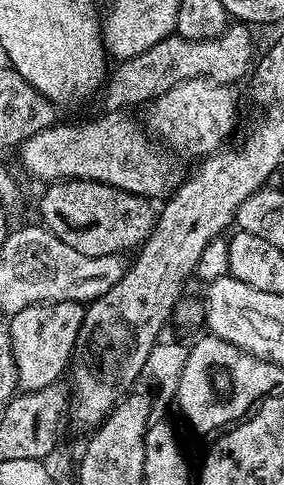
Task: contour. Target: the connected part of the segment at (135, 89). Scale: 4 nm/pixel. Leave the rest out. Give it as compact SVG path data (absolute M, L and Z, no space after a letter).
M244 22L230 23L223 34L210 40L188 40L179 35L155 42L151 50L130 60L120 61L117 69L108 73L103 84L105 108L110 112L132 109L132 104L148 105L158 96L167 94L171 86L191 79L213 80L216 84L236 85L250 75L255 64L253 56L254 29Z

